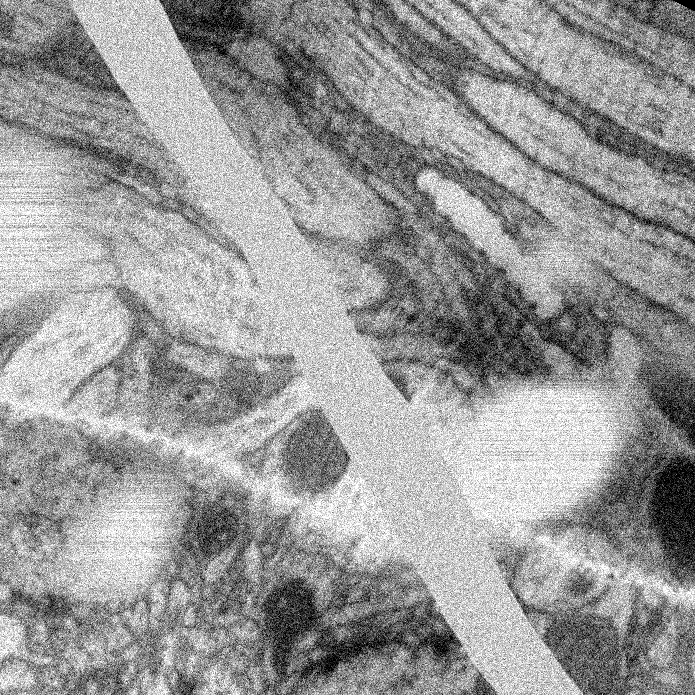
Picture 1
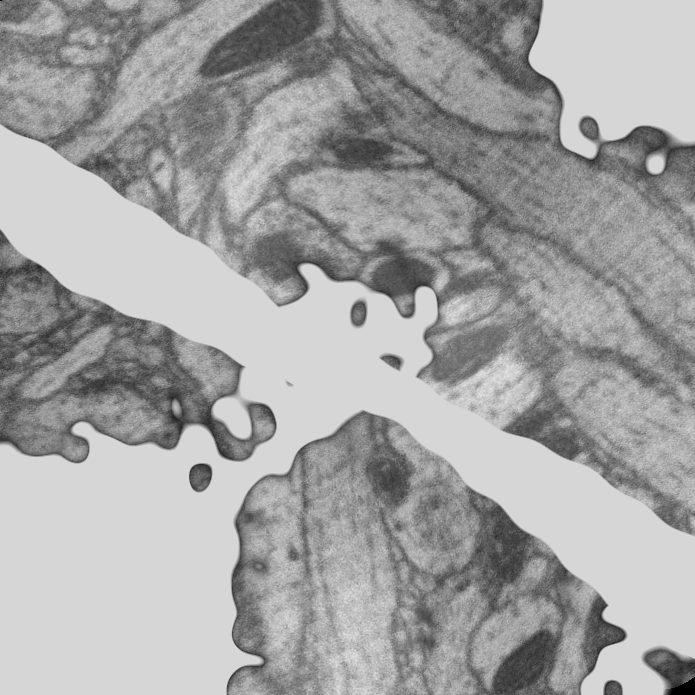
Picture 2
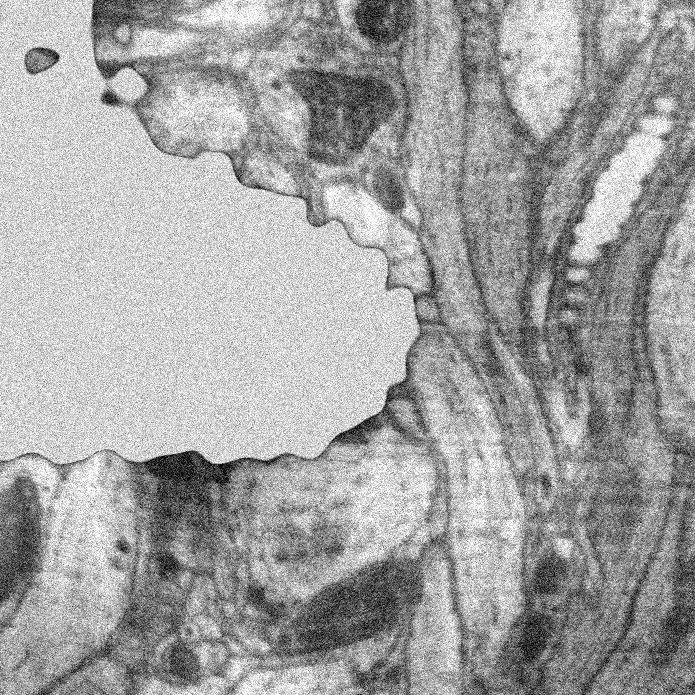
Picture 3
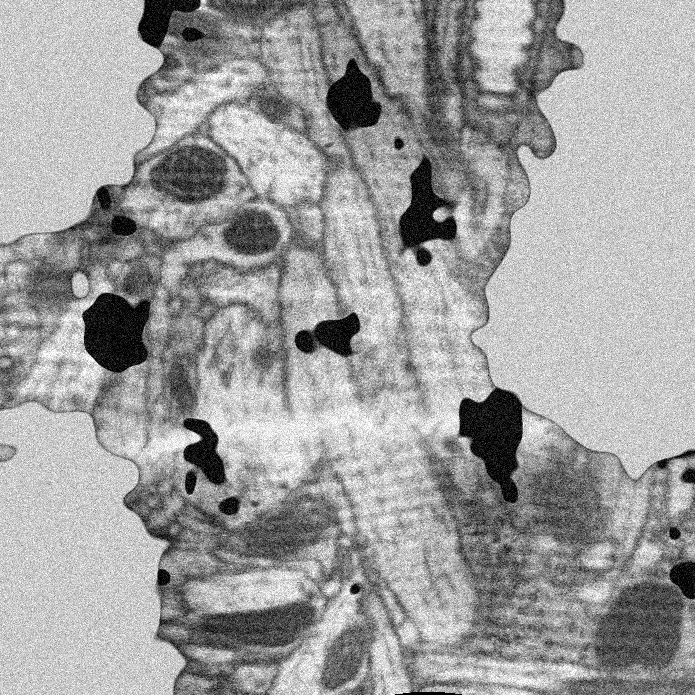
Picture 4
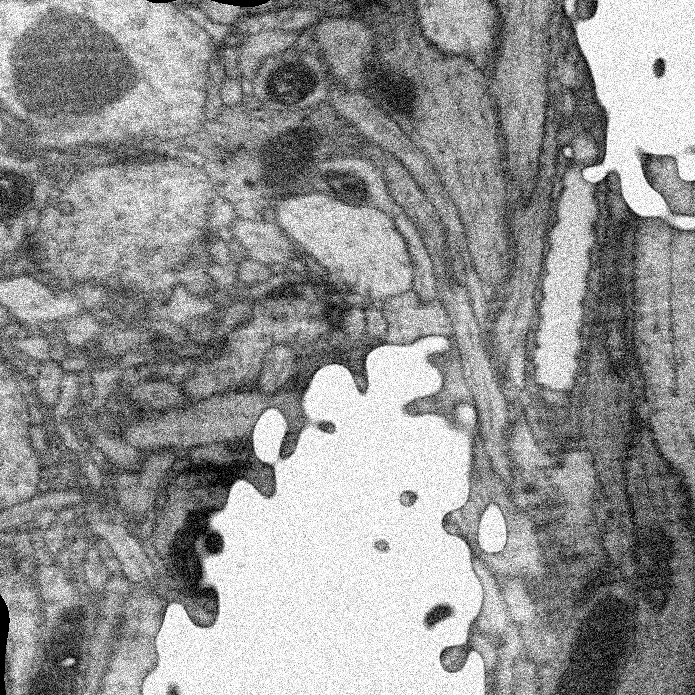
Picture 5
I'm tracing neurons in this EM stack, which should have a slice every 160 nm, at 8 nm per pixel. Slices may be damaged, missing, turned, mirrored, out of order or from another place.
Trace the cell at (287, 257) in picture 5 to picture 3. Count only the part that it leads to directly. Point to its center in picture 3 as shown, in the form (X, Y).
(281, 188)

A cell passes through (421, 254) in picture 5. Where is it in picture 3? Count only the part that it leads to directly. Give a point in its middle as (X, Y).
(425, 307)

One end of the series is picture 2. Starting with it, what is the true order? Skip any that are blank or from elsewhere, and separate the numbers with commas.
2, 4, 3, 5, 1

